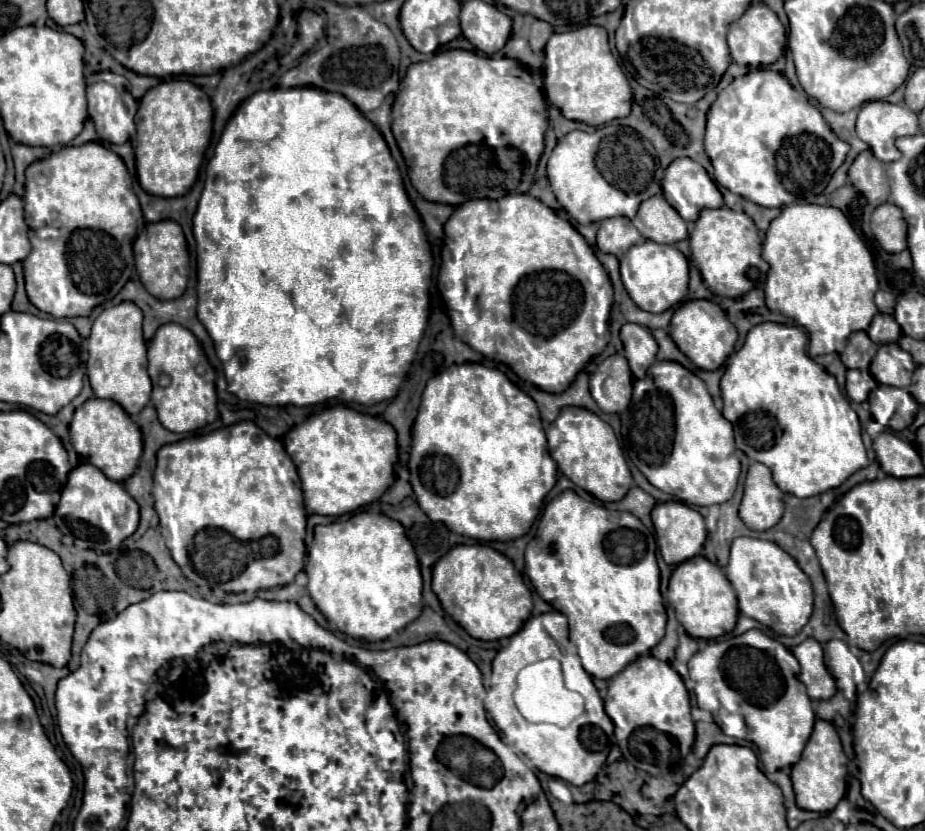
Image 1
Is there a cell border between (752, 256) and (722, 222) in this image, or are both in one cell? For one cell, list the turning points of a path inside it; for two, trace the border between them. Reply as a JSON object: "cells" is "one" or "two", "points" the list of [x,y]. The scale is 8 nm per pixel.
{"cells":"one","points":[[728,237]]}

